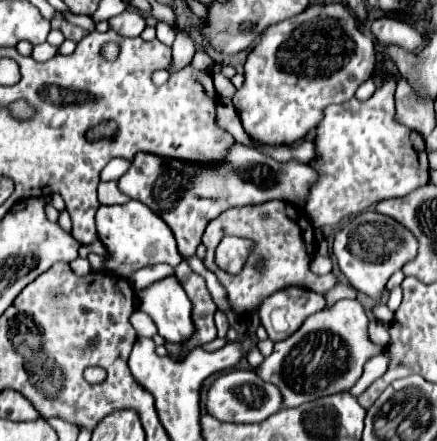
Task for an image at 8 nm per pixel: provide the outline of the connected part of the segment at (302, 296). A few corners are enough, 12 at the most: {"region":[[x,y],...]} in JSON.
{"region":[[286,287],[260,305],[260,323],[282,341],[326,305],[310,289]]}

